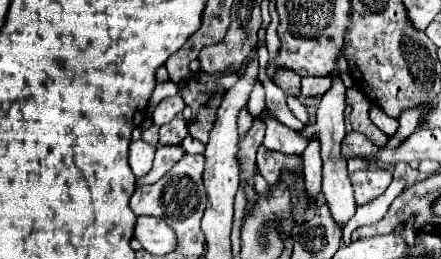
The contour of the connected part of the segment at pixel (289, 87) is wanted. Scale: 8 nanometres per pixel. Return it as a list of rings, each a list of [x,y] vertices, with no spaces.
[[[277,71],[275,77],[273,77],[275,85],[279,85],[285,95],[299,95],[299,83],[301,83],[301,77],[293,71]]]

